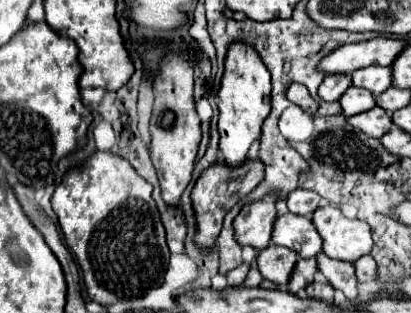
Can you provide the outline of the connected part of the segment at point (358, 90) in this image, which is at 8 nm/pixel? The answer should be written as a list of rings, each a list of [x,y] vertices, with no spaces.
[[[349,87],[343,97],[339,99],[341,107],[343,107],[343,113],[347,117],[351,115],[357,115],[357,113],[363,113],[363,111],[369,111],[371,107],[375,107],[375,95],[363,87]]]

